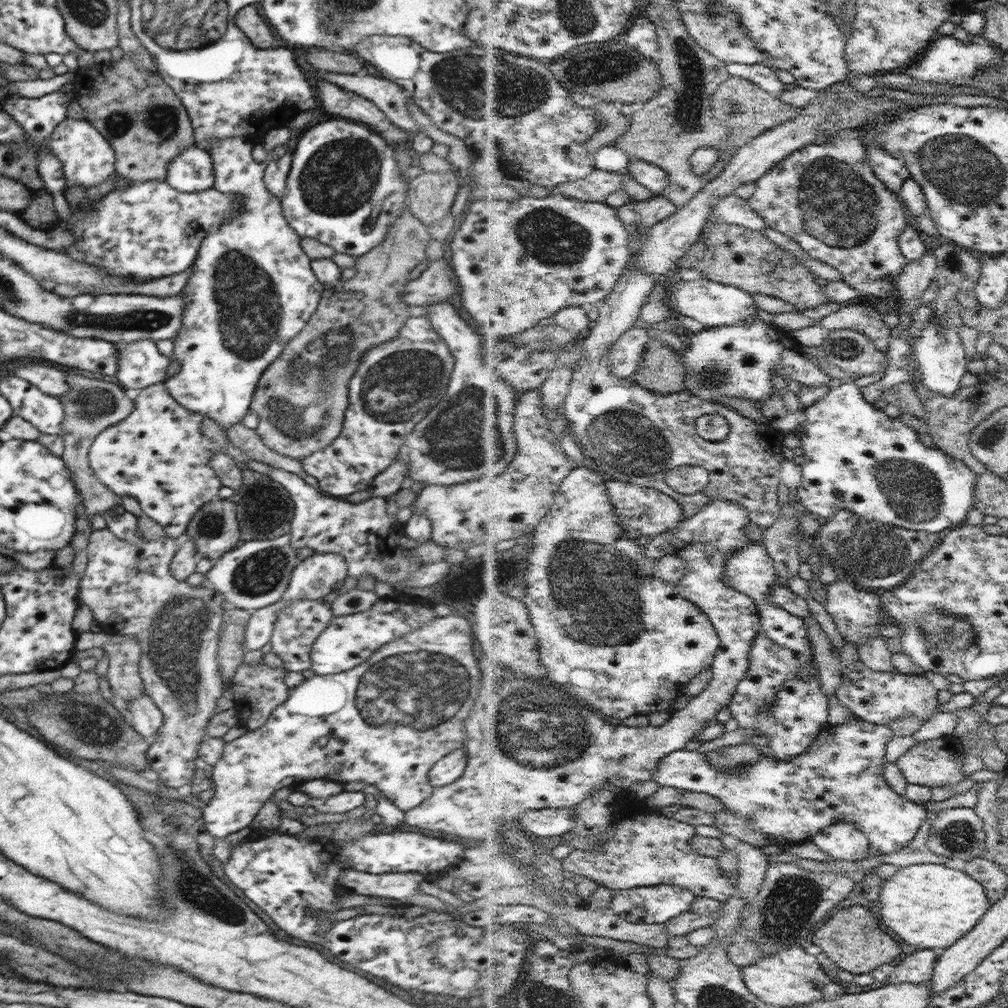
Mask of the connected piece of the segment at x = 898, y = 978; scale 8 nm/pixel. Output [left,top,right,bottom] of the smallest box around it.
[887,948,937,985]

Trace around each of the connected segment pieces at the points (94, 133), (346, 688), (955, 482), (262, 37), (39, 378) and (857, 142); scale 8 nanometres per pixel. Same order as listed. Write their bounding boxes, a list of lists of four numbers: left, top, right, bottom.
[[47,117,117,191],[202,616,485,839],[798,381,978,534],[235,5,278,48],[8,361,69,396],[748,128,911,297]]

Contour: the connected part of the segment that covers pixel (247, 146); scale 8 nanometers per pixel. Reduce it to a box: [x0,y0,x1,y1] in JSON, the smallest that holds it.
[164,137,324,431]

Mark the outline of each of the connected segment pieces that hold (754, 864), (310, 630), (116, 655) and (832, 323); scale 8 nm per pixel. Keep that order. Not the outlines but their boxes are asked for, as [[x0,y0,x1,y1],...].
[[719,832,770,922],[270,600,333,672],[75,630,145,703],[822,305,893,354]]

